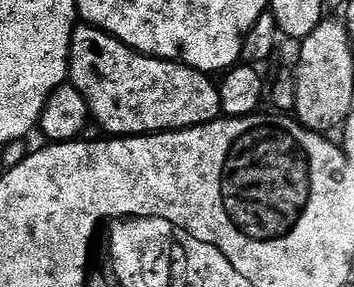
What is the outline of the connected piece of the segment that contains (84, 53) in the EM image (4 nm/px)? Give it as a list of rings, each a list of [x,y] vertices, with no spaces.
[[[89,25],[75,26],[74,36],[70,39],[70,73],[69,82],[79,93],[82,94],[84,101],[93,122],[99,123],[103,127],[105,134],[110,137],[129,137],[131,135],[152,135],[159,131],[183,131],[186,127],[199,127],[205,123],[213,124],[214,120],[222,115],[222,106],[220,105],[220,93],[215,80],[207,72],[197,71],[191,67],[186,67],[182,63],[172,63],[169,59],[155,59],[152,55],[141,55],[139,51],[133,51],[130,47],[125,47],[119,39],[114,39],[106,32],[98,30],[97,27]]]

